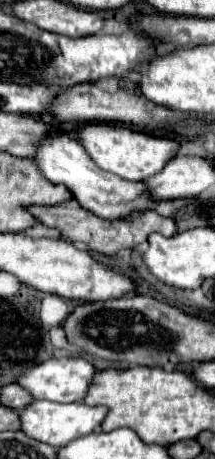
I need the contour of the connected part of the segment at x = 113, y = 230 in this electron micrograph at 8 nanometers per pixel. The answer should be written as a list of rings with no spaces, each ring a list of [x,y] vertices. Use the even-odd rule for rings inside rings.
[[[75,199],[59,203],[59,205],[35,205],[35,207],[29,207],[29,211],[33,213],[33,217],[39,223],[43,223],[47,227],[53,227],[53,229],[59,229],[63,235],[67,235],[71,243],[85,245],[87,249],[103,253],[103,255],[117,255],[123,249],[133,249],[135,245],[147,241],[147,237],[153,231],[157,231],[157,233],[161,233],[165,237],[171,237],[171,235],[177,233],[175,221],[171,217],[161,217],[155,211],[133,215],[129,219],[107,221],[107,219],[101,219],[101,217],[93,215],[89,209],[83,209],[81,205],[77,205]]]

